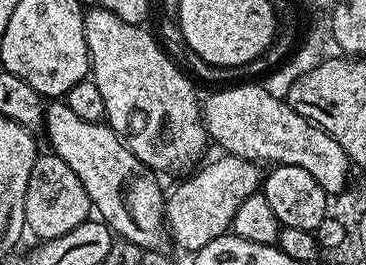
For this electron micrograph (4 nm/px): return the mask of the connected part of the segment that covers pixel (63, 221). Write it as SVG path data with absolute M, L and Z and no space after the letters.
M55 155L37 156L30 171L30 183L26 183L24 200L24 223L29 234L40 237L41 242L58 239L83 221L89 220L93 212L92 200L86 195L86 187L61 157Z

